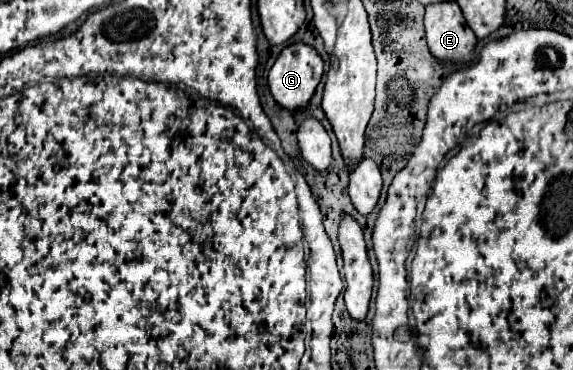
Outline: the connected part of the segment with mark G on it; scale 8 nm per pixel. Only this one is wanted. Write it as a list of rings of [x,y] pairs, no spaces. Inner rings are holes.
[[[297,42],[297,44],[287,46],[279,54],[277,62],[273,64],[273,68],[269,72],[269,90],[271,90],[275,102],[281,108],[291,110],[291,112],[305,110],[309,106],[309,100],[315,94],[317,84],[321,82],[321,76],[323,76],[323,60],[321,60],[321,56],[311,46]]]

